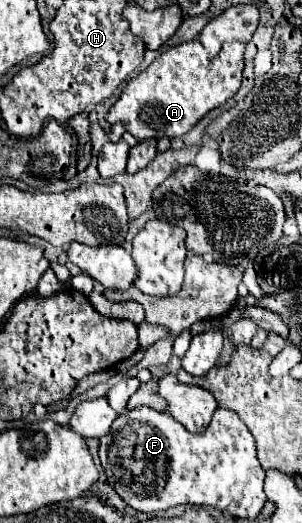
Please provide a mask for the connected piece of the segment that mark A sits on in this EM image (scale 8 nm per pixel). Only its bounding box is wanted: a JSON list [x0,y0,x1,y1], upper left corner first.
[105,40,243,138]

